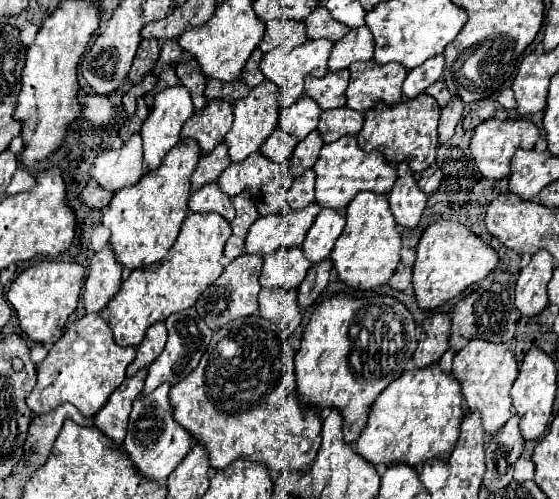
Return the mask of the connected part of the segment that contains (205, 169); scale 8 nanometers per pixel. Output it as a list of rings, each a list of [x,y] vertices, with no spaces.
[[[220,143],[216,151],[212,151],[212,155],[200,157],[196,173],[192,175],[192,193],[208,183],[216,183],[228,165],[230,165],[230,157],[226,151],[226,143]]]

